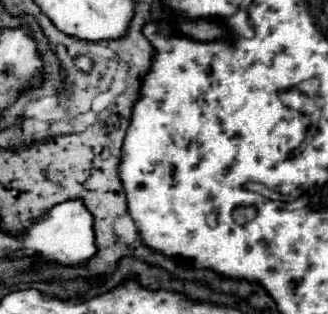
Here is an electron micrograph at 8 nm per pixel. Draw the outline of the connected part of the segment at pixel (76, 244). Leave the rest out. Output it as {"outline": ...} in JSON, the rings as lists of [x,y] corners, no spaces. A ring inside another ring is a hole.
{"outline":[[[60,203],[46,215],[46,219],[34,223],[30,231],[22,239],[22,247],[26,247],[26,255],[36,255],[40,261],[58,261],[60,265],[82,265],[92,255],[96,255],[94,247],[94,219],[82,203]]]}

